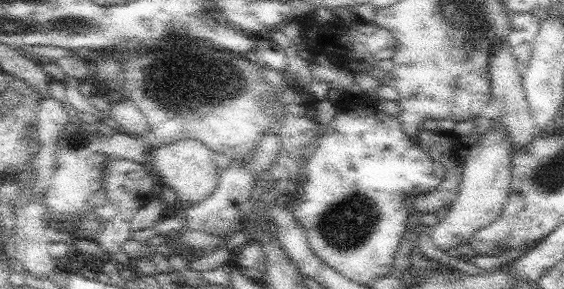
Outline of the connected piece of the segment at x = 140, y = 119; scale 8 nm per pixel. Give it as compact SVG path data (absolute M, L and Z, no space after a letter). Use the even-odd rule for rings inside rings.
M122 98L112 100L112 107L111 123L120 130L137 136L144 136L148 133L150 125L147 118L131 100Z

